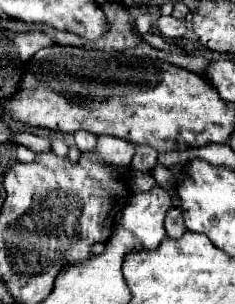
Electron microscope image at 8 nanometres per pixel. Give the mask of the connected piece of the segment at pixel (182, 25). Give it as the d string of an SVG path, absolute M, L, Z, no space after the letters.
M160 17L156 21L158 31L168 37L168 39L178 39L186 35L186 21L184 19L176 19L176 17Z

